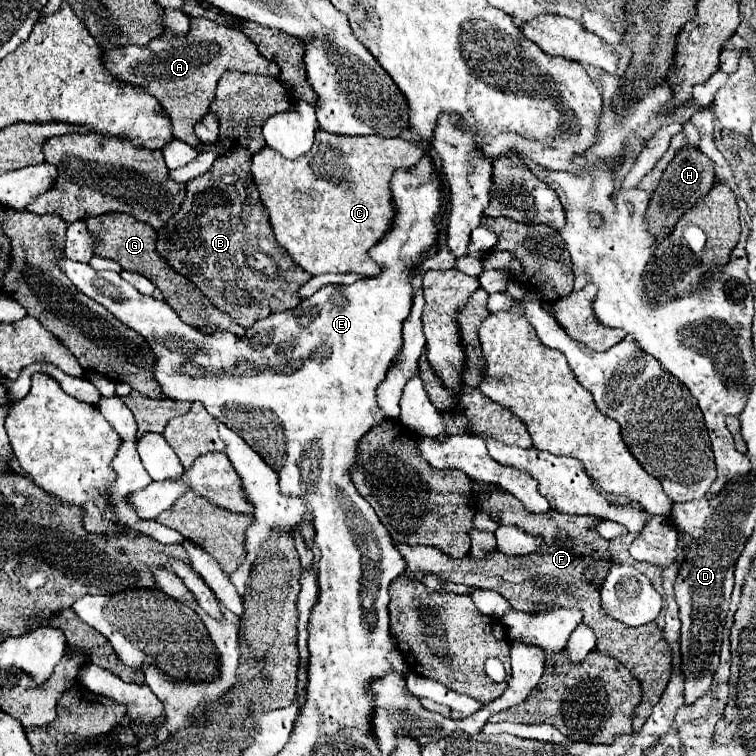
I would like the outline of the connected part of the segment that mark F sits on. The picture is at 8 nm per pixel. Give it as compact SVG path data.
M473 482L471 492L475 496L477 508L489 514L501 526L519 526L531 536L539 536L543 544L527 556L507 558L499 552L487 556L485 560L471 560L471 556L463 560L451 560L443 556L437 548L431 546L407 546L397 544L395 548L405 560L405 578L421 582L423 576L435 574L447 582L459 582L481 590L495 590L501 594L515 610L535 612L537 608L579 608L583 612L583 624L589 626L597 634L597 652L603 652L617 662L621 662L629 672L641 682L643 700L633 714L633 730L639 730L655 702L659 702L669 678L671 678L671 646L663 638L661 628L655 622L649 622L641 628L629 628L623 622L613 620L601 608L599 588L593 580L585 578L585 570L595 566L599 560L609 560L609 542L595 532L595 526L601 518L595 516L569 516L549 510L545 514L533 514L523 508L523 504L513 498L509 492L499 486L483 486Z

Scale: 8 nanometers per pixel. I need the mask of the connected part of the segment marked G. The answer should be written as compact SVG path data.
M111 212L111 214L103 214L103 216L87 216L85 218L87 230L91 236L95 236L95 240L99 244L95 244L95 256L103 256L109 260L115 260L121 264L123 270L129 272L139 272L145 278L149 278L165 296L165 302L179 314L179 318L193 326L199 328L207 334L213 334L217 330L223 332L231 332L237 338L245 336L245 328L239 326L231 316L219 312L201 292L199 288L195 288L195 284L191 284L187 278L171 272L171 268L167 268L167 264L163 264L163 260L159 260L159 254L155 252L155 230L149 224L137 222L135 218L121 214L121 212Z

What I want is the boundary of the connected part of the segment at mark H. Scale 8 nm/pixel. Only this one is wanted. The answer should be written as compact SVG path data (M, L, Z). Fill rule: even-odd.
M683 146L665 168L663 178L651 198L647 210L647 218L651 220L651 232L655 232L655 236L667 236L671 228L675 228L679 216L683 216L683 212L691 208L691 204L695 204L699 196L705 196L711 190L711 184L715 184L715 164L697 148Z

